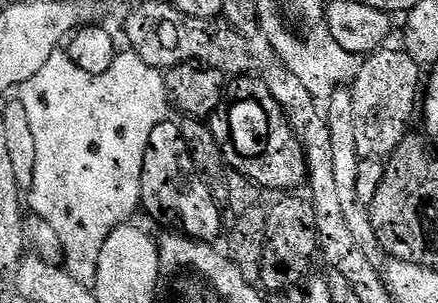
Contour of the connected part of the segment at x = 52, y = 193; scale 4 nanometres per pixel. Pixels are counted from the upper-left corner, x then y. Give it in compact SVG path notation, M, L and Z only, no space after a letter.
M133 53L126 54L116 54L112 64L99 74L84 71L70 59L55 62L55 67L47 67L47 71L43 71L43 79L51 79L51 75L55 75L55 87L59 87L59 83L63 83L63 91L59 91L59 95L51 95L51 107L59 107L59 111L39 111L39 115L35 115L35 107L31 107L31 122L25 125L26 130L31 133L31 143L35 146L35 168L31 171L31 207L35 210L34 218L47 223L49 229L53 229L53 233L57 233L57 241L66 252L72 250L77 253L81 247L91 249L91 251L98 250L107 239L107 234L114 231L116 227L126 224L130 220L127 218L135 210L138 212L141 207L139 168L143 165L143 153L148 137L151 136L153 128L163 117L159 115L169 111L169 104L164 87L164 76L161 74L160 68L145 65L145 61L141 61L141 57L137 57Z

